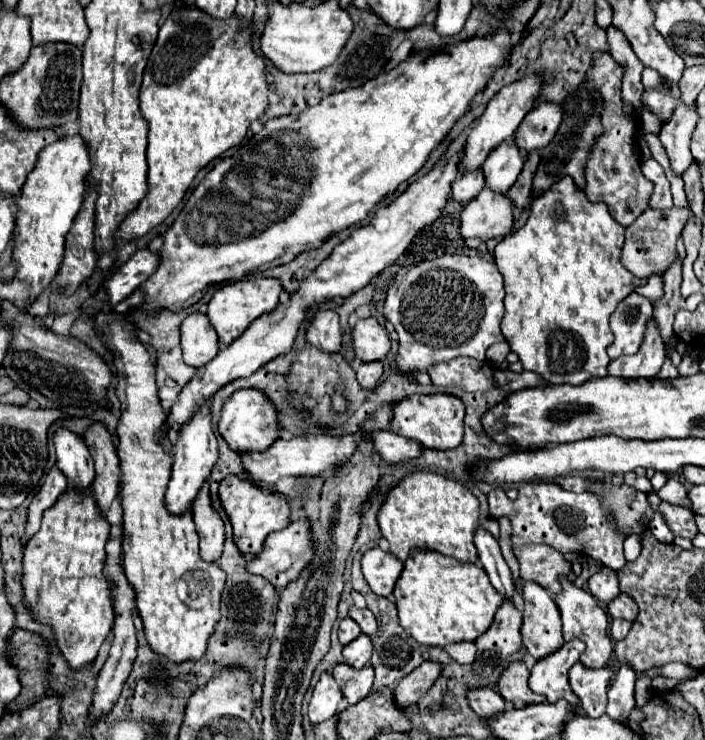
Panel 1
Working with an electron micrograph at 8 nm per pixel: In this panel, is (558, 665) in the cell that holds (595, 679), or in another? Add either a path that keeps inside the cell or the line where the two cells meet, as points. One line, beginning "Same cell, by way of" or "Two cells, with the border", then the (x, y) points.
Two cells, with the border (580, 661), (577, 662), (569, 670), (568, 675), (571, 688), (573, 689), (573, 692), (579, 697), (580, 705)

